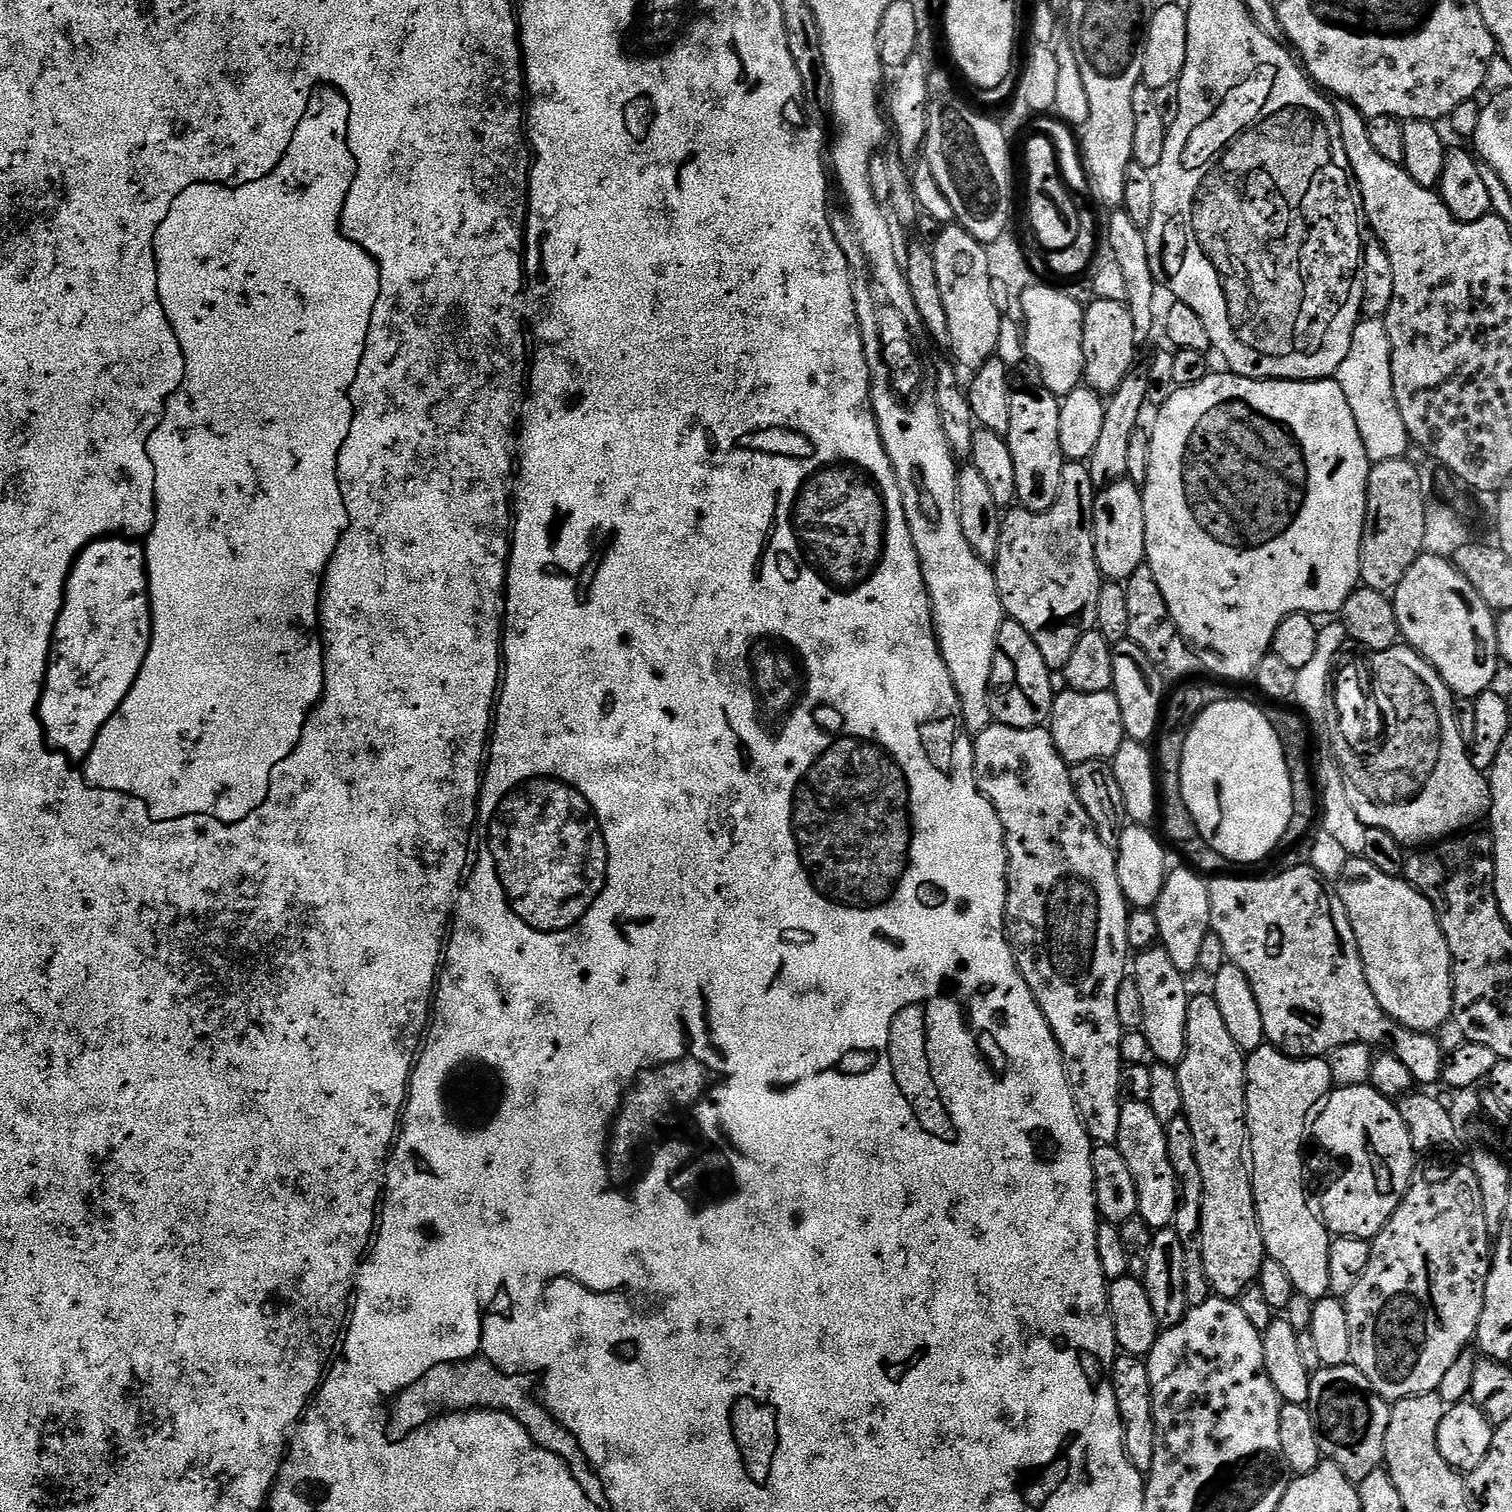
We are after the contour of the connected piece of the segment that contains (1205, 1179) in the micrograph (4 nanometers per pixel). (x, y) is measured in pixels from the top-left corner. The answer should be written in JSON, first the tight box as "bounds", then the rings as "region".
{"bounds":[1176,994,1266,1300],"region":[[[1211,994],[1204,996],[1193,995],[1186,1006],[1186,1050],[1184,1057],[1180,1060],[1176,1073],[1178,1082],[1182,1086],[1182,1102],[1184,1103],[1183,1116],[1190,1122],[1190,1130],[1194,1130],[1194,1150],[1198,1158],[1198,1170],[1202,1170],[1202,1218],[1200,1219],[1200,1249],[1202,1250],[1202,1262],[1206,1266],[1206,1278],[1210,1282],[1213,1293],[1217,1297],[1226,1300],[1236,1300],[1252,1284],[1260,1279],[1262,1262],[1266,1258],[1260,1223],[1256,1217],[1256,1203],[1254,1202],[1254,1190],[1252,1189],[1252,1171],[1254,1170],[1254,1158],[1250,1150],[1250,1138],[1248,1137],[1248,1111],[1246,1110],[1246,1081],[1244,1079],[1244,1065],[1246,1063],[1245,1053],[1240,1051],[1238,1042],[1226,1031],[1226,1021],[1218,1010],[1218,1002],[1214,1002]]]}

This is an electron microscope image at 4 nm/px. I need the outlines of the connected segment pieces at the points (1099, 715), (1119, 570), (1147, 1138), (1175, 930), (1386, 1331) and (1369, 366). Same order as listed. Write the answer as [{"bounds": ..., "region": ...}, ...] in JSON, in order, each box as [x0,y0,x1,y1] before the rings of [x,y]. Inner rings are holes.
[{"bounds":[1050,691,1126,766],"region":[[[1113,691],[1102,694],[1059,693],[1052,701],[1050,731],[1058,754],[1070,766],[1095,760],[1111,761],[1118,754],[1118,746],[1122,746],[1126,739],[1122,706],[1118,706],[1118,698]]]},{"bounds":[1092,478,1146,582],"region":[[[1125,478],[1099,489],[1092,511],[1092,529],[1101,577],[1108,582],[1127,582],[1130,574],[1146,563],[1146,514],[1141,485]]]},{"bounds":[1114,1099,1180,1230],"region":[[[1125,1099],[1121,1103],[1118,1138],[1114,1146],[1120,1151],[1122,1158],[1126,1158],[1130,1174],[1134,1174],[1134,1186],[1138,1186],[1138,1214],[1153,1230],[1167,1228],[1175,1221],[1176,1207],[1180,1201],[1180,1187],[1176,1185],[1174,1166],[1170,1166],[1170,1150],[1166,1150],[1165,1127],[1158,1114],[1154,1114],[1154,1110],[1145,1101]]]},{"bounds":[1154,867,1212,973],"region":[[[1173,867],[1164,877],[1162,894],[1154,905],[1155,912],[1159,943],[1166,950],[1166,954],[1170,954],[1170,962],[1174,962],[1174,966],[1178,966],[1182,973],[1195,973],[1198,969],[1198,954],[1202,942],[1212,926],[1208,880],[1188,868]]]},{"bounds":[1343,1160,1494,1402],"region":[[[1440,1160],[1437,1164],[1428,1164],[1419,1169],[1413,1175],[1411,1184],[1408,1185],[1408,1192],[1402,1198],[1398,1210],[1382,1226],[1382,1230],[1372,1237],[1370,1243],[1370,1262],[1358,1281],[1358,1286],[1350,1290],[1348,1296],[1343,1297],[1344,1309],[1346,1310],[1346,1322],[1350,1326],[1350,1362],[1370,1382],[1370,1386],[1383,1400],[1395,1402],[1407,1396],[1417,1396],[1439,1389],[1442,1377],[1446,1370],[1458,1362],[1458,1358],[1476,1339],[1478,1322],[1482,1318],[1482,1306],[1486,1294],[1486,1282],[1488,1271],[1492,1269],[1492,1253],[1494,1251],[1494,1236],[1486,1226],[1486,1210],[1482,1207],[1482,1190],[1478,1187],[1478,1178],[1474,1174],[1471,1163],[1455,1164],[1452,1160]]]},{"bounds":[1334,319,1410,464],"region":[[[1361,319],[1354,330],[1354,338],[1350,342],[1350,354],[1346,354],[1346,358],[1342,358],[1342,366],[1338,366],[1334,379],[1342,386],[1342,394],[1346,394],[1346,402],[1350,402],[1350,411],[1354,413],[1354,422],[1358,422],[1358,434],[1362,434],[1362,446],[1366,446],[1369,460],[1373,464],[1377,464],[1378,462],[1390,462],[1390,458],[1407,457],[1410,441],[1406,422],[1402,422],[1402,414],[1398,410],[1398,402],[1394,398],[1392,347],[1383,319]]]}]

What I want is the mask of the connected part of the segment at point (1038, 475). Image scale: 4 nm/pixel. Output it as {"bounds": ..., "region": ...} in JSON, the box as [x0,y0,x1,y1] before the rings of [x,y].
{"bounds":[1008,382,1066,512],"region":[[[1039,382],[1024,384],[1010,394],[1010,430],[1008,445],[1014,457],[1014,475],[1018,486],[1016,499],[1032,512],[1045,512],[1056,505],[1066,463],[1062,442],[1058,438],[1061,397]]]}

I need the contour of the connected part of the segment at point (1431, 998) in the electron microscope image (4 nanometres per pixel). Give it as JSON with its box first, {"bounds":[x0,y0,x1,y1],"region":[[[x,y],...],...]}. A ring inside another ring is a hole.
{"bounds":[1335,858,1452,1033],"region":[[[1363,858],[1348,859],[1335,890],[1350,918],[1366,982],[1370,982],[1370,990],[1374,990],[1378,1006],[1382,1006],[1390,1018],[1410,1030],[1439,1033],[1440,1027],[1452,1019],[1452,959],[1442,926],[1438,926],[1434,906],[1430,906],[1428,899],[1413,884],[1400,876],[1382,874],[1378,866],[1370,866],[1370,862]]]}

